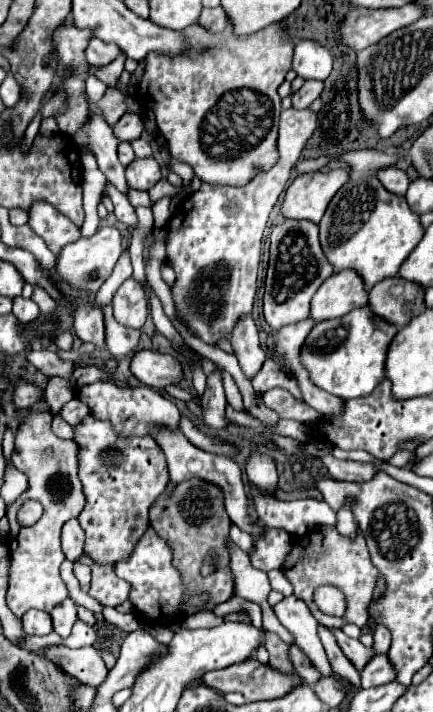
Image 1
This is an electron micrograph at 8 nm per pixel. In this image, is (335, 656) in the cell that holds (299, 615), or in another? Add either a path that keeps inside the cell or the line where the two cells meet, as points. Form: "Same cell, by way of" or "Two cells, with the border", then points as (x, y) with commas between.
Two cells, with the border (319, 625), (318, 636), (320, 636), (321, 643), (324, 645), (324, 650), (326, 651), (333, 675)

